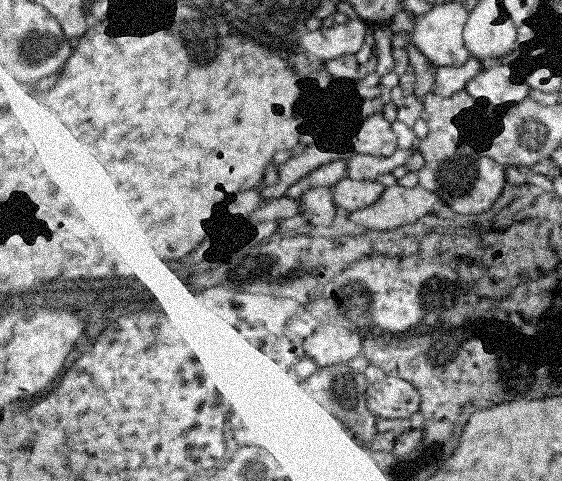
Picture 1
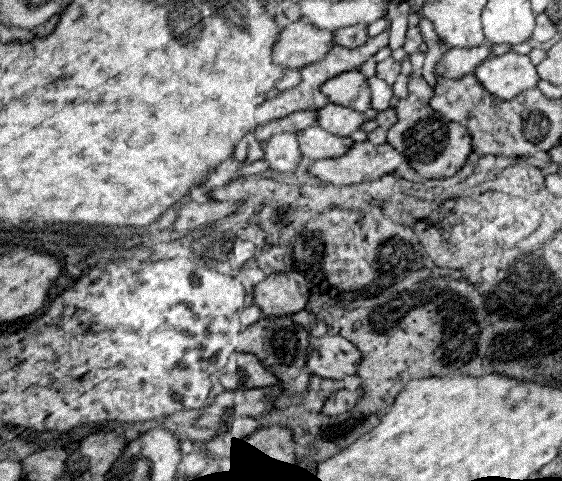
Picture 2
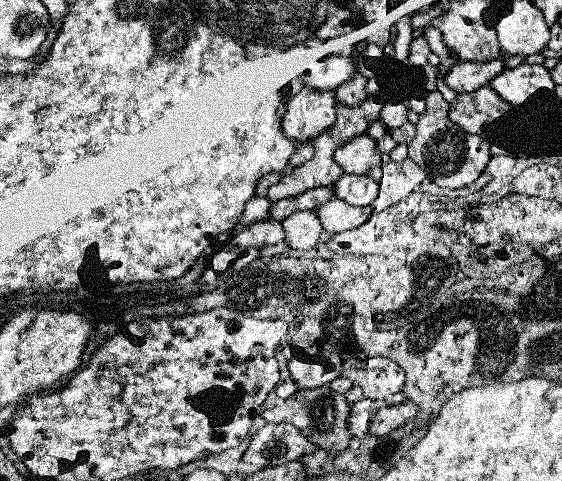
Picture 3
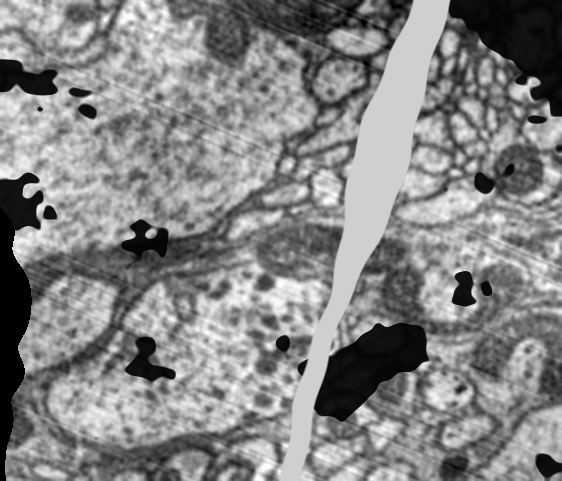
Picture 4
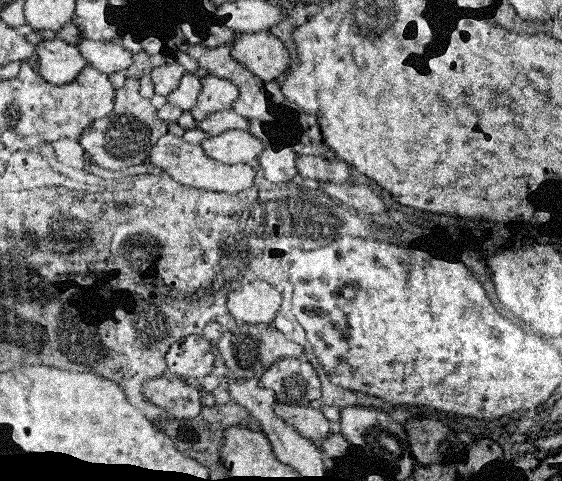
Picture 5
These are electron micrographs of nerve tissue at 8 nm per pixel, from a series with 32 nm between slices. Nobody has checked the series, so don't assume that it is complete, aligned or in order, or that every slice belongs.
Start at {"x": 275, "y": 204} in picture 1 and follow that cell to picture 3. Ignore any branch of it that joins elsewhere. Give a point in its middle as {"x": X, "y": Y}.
{"x": 262, "y": 233}

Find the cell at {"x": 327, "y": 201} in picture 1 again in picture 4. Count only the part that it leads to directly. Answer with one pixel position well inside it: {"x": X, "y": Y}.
{"x": 326, "y": 187}

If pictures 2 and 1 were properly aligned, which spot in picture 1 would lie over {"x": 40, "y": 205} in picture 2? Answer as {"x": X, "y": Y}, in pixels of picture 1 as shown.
{"x": 54, "y": 267}

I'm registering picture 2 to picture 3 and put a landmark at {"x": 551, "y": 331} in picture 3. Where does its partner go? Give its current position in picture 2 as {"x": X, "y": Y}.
{"x": 513, "y": 327}

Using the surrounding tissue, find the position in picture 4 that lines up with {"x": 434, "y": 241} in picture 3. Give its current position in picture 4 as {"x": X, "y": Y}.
{"x": 505, "y": 255}

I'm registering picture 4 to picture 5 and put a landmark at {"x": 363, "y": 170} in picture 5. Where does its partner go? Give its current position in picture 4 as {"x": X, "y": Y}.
{"x": 243, "y": 199}

